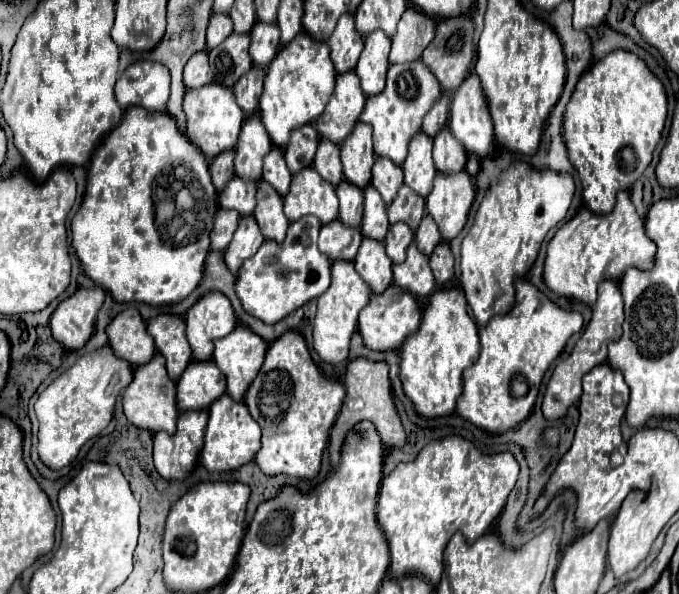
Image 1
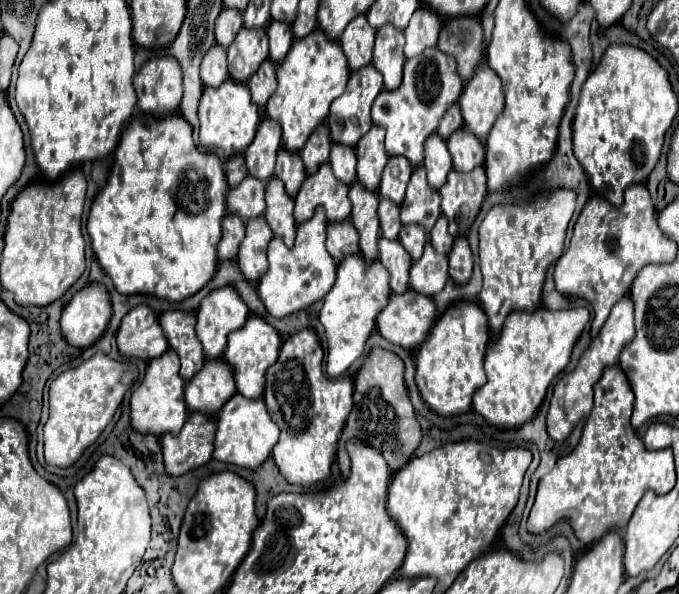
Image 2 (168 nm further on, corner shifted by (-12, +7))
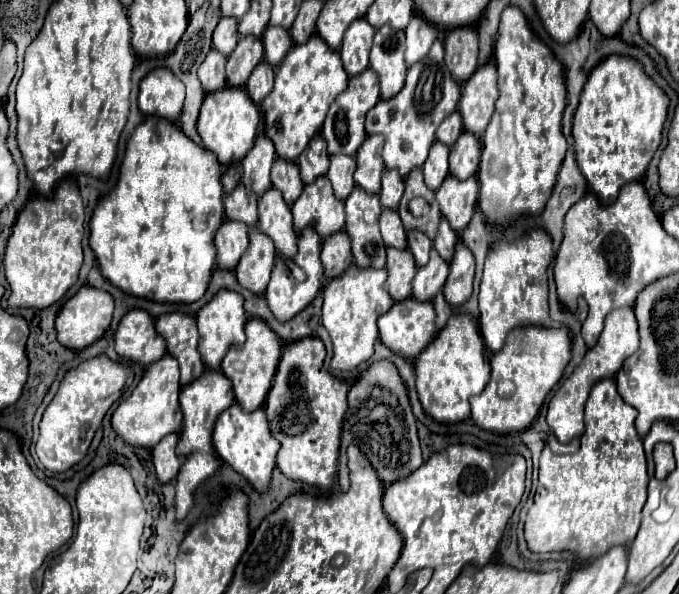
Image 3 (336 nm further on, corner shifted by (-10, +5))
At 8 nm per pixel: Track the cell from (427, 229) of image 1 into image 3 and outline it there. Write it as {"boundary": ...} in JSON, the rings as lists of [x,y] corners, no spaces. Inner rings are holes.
{"boundary":[[[442,218],[442,224],[440,224],[438,234],[436,234],[436,238],[434,238],[434,248],[438,250],[438,254],[440,254],[446,262],[450,262],[452,256],[454,256],[456,244],[458,244],[458,234],[450,228],[448,220]]]}

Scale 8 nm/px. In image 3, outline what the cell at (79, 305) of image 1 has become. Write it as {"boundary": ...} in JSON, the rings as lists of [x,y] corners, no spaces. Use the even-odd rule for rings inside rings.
{"boundary":[[[82,286],[60,310],[56,318],[56,332],[58,332],[58,342],[70,350],[84,350],[90,344],[94,344],[102,334],[108,330],[110,320],[114,312],[114,300],[106,290],[98,290],[92,286]]]}

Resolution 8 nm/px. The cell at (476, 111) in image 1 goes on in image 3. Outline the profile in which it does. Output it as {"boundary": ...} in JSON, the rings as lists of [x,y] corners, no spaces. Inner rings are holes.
{"boundary":[[[492,62],[480,66],[474,76],[464,84],[458,110],[462,114],[464,130],[482,138],[490,116],[494,114],[494,102],[498,98],[496,66]]]}

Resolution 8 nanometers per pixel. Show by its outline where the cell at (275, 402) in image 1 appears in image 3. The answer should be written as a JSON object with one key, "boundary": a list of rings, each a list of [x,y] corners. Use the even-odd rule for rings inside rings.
{"boundary":[[[308,336],[290,342],[280,358],[264,412],[274,438],[280,442],[278,468],[282,474],[290,480],[328,490],[338,472],[338,446],[344,412],[348,408],[348,384],[336,380],[324,370],[324,356],[326,350],[320,338]]]}

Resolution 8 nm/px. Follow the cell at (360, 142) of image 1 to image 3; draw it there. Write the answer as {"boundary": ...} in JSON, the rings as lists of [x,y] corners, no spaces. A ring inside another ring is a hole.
{"boundary":[[[368,136],[366,144],[358,148],[356,154],[358,168],[354,172],[354,180],[360,188],[364,188],[368,194],[380,192],[380,178],[384,172],[384,160],[382,160],[382,136]]]}

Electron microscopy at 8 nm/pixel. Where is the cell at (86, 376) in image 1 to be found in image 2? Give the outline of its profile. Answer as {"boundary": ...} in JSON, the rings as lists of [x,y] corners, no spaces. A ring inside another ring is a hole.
{"boundary":[[[96,352],[80,366],[62,372],[50,384],[50,418],[44,426],[46,462],[60,468],[72,466],[108,426],[134,378],[136,378],[134,364],[116,362],[102,352]]]}

